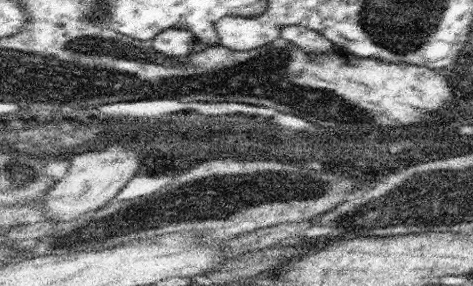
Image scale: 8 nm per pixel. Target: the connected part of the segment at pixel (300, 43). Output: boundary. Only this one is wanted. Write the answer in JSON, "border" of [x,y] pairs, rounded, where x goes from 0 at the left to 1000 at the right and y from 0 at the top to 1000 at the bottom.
{"border":[[[600,87],[592,129],[617,147],[617,161],[626,161],[630,175],[643,175],[651,196],[693,189],[706,168],[706,154],[693,133],[643,87]]]}

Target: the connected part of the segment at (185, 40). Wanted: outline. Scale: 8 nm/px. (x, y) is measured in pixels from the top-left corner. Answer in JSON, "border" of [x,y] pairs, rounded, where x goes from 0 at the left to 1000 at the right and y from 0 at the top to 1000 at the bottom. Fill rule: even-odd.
{"border":[[[368,94],[334,115],[319,143],[319,168],[355,203],[389,203],[404,189],[408,157],[416,150],[404,105]]]}

